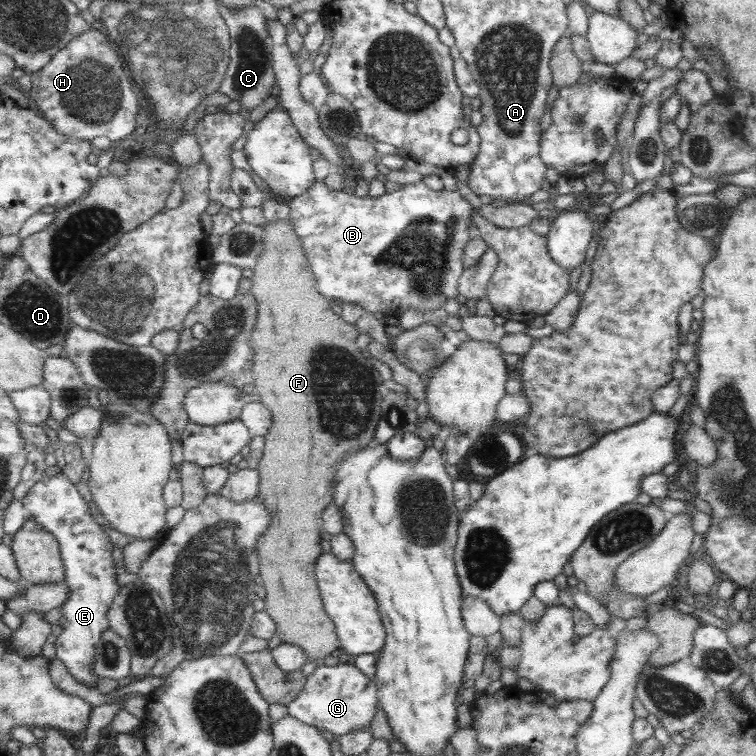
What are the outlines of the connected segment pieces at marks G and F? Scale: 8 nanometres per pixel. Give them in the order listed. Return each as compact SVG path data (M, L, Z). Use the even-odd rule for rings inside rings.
M343 663L335 666L321 664L308 676L305 688L287 709L288 714L311 726L325 729L337 737L371 726L380 706L377 683L357 666Z
M288 216L283 220L266 221L266 224L263 224L262 227L264 228L264 253L261 256L261 268L254 270L253 276L251 277L253 281L252 293L258 300L259 310L257 334L253 334L252 342L257 354L254 358L255 364L253 371L256 378L253 384L258 390L260 402L265 404L267 409L271 410L273 416L273 426L269 434L265 437L266 448L258 468L260 471L260 493L258 496L265 500L265 505L269 507L269 511L273 511L273 523L269 525L269 528L264 532L264 536L260 538L256 549L260 558L260 581L266 590L264 610L276 622L277 635L281 638L282 642L299 646L308 655L308 662L311 662L330 656L334 650L341 650L341 641L337 634L336 622L333 622L333 619L328 615L328 611L325 610L324 598L322 597L316 575L316 564L318 563L318 558L323 554L323 551L321 551L321 541L323 540L321 534L324 532L323 514L327 507L336 502L336 468L340 465L340 462L344 461L344 458L348 457L349 453L357 452L357 450L365 450L365 448L373 448L376 445L375 434L379 421L381 420L384 400L383 385L385 382L381 380L381 374L373 368L371 360L363 356L363 352L357 346L357 342L355 342L359 338L359 327L356 324L347 322L342 317L339 306L320 293L316 281L316 274L313 274L311 262L309 262L308 255L305 254L303 242L301 242L300 235L296 233L292 219Z

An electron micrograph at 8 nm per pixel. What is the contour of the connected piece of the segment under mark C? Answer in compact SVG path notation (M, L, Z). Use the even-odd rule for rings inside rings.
M220 4L220 13L230 31L232 61L229 63L228 72L225 73L219 91L232 100L240 100L241 107L253 110L271 96L271 88L276 84L274 60L271 54L273 40L269 33L269 20L255 4L241 9L229 8Z

